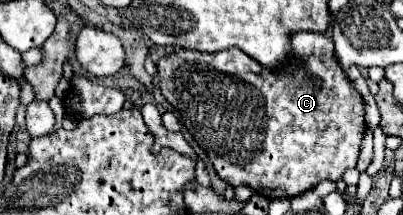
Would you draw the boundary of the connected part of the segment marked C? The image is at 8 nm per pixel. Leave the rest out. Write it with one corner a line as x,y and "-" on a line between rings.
300,30
290,36
290,56
280,70
266,68
250,60
238,48
206,54
178,48
158,62
162,96
174,106
180,122
204,148
216,174
230,186
246,184
260,196
292,198
322,180
340,180
348,168
356,168
360,140
366,132
364,100
354,84
340,70
330,36

